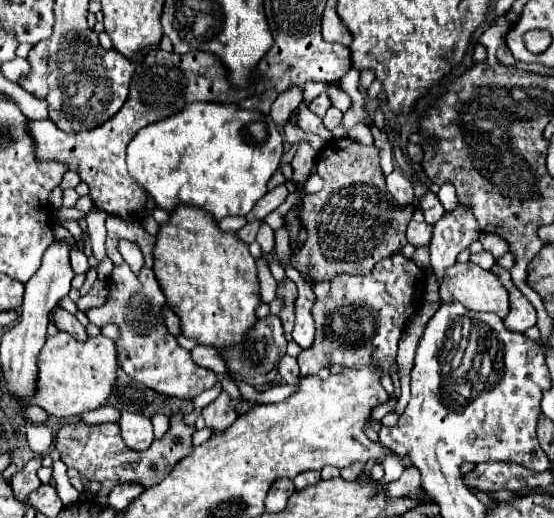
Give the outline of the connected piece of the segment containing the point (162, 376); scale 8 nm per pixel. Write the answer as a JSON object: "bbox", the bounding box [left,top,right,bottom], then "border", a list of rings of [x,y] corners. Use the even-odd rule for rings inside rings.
{"bbox":[86,216,216,400],"border":[[[108,216],[106,230],[108,230],[106,254],[114,262],[112,276],[108,278],[108,292],[110,294],[108,294],[108,300],[104,306],[86,310],[86,316],[96,326],[104,326],[108,322],[114,322],[120,328],[122,336],[116,342],[116,346],[120,348],[120,366],[132,380],[156,390],[158,394],[188,398],[188,400],[196,398],[204,390],[210,390],[216,384],[216,374],[208,368],[194,364],[194,360],[190,358],[190,352],[186,352],[182,346],[178,346],[176,338],[162,324],[160,310],[162,310],[166,298],[164,298],[164,292],[162,292],[162,288],[156,280],[156,274],[154,274],[156,236],[150,236],[140,226],[138,220],[136,220],[136,224],[128,224],[128,220],[120,220],[116,216]],[[122,238],[138,244],[138,248],[144,254],[144,266],[138,276],[130,270],[130,266],[126,264],[126,260],[118,252],[118,242]]]}

